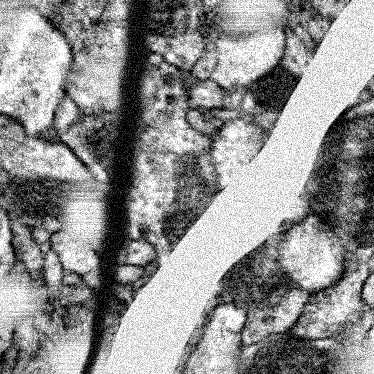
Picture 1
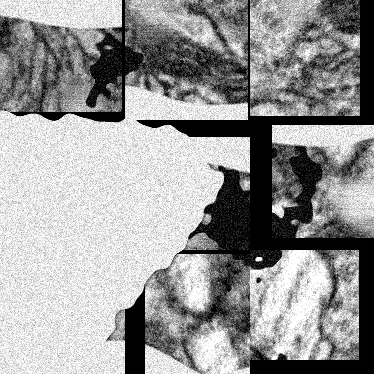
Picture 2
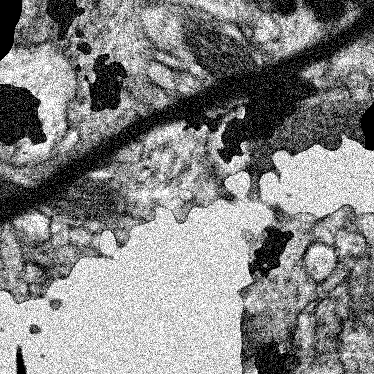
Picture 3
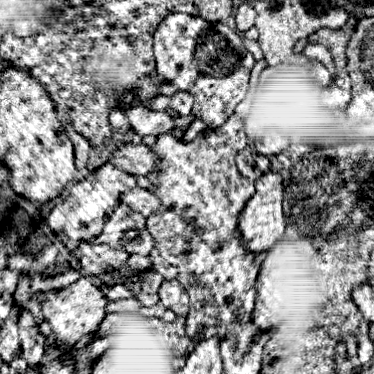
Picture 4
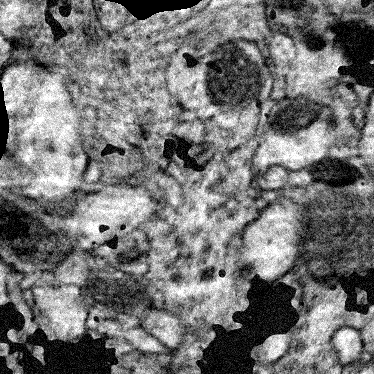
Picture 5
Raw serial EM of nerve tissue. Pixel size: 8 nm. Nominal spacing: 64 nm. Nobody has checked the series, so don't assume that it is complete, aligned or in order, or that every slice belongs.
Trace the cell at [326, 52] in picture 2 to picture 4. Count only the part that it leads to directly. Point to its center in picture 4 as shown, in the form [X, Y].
[180, 101]

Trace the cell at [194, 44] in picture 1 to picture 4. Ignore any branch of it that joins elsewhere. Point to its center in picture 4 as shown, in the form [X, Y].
[212, 62]

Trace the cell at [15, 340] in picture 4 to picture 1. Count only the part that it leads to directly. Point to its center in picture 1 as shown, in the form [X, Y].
[26, 336]

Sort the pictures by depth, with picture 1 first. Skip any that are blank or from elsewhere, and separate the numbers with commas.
1, 2, 3, 5, 4

